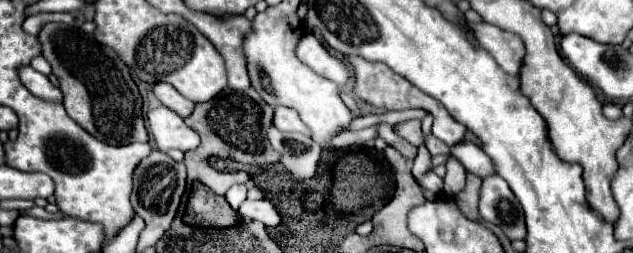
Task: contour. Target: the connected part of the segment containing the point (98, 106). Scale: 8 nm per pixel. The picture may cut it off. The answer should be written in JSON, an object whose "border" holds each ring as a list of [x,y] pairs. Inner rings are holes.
{"border":[[[56,22],[42,26],[38,42],[42,46],[42,56],[50,62],[52,74],[60,82],[64,108],[74,122],[78,122],[94,138],[112,146],[148,142],[140,92],[130,76],[130,70],[122,64],[122,60],[118,60],[114,50],[98,44],[90,34],[84,34],[78,28]]]}

